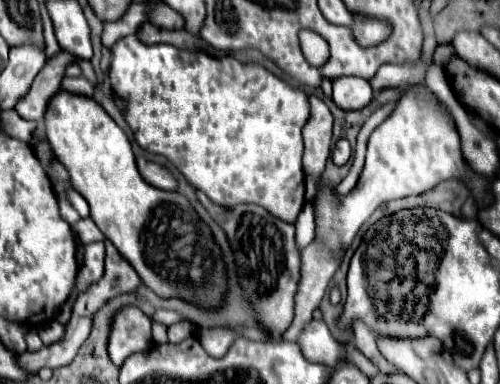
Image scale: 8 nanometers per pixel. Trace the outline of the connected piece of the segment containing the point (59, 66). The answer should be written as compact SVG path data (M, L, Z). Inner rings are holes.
M60 51L56 55L52 55L46 65L42 67L42 71L36 75L36 79L32 81L32 87L30 91L18 99L16 103L16 111L20 117L24 119L32 119L32 121L40 121L44 111L46 111L46 105L50 101L50 97L60 89L60 83L66 75L66 67L68 65L80 65L82 67L82 73L86 79L92 81L92 85L96 85L96 75L94 75L94 69L90 65L88 59L80 59L68 51Z

